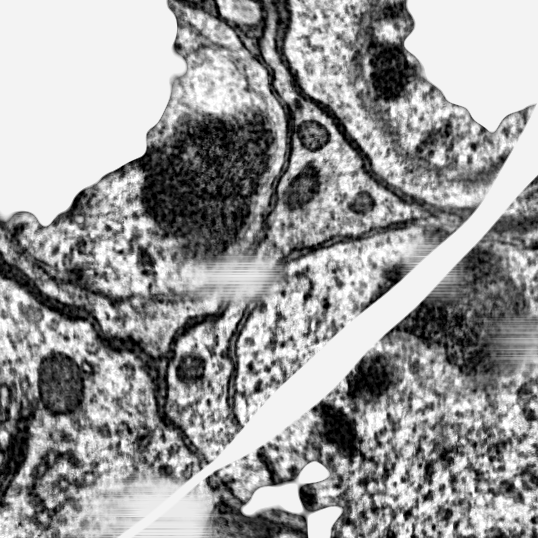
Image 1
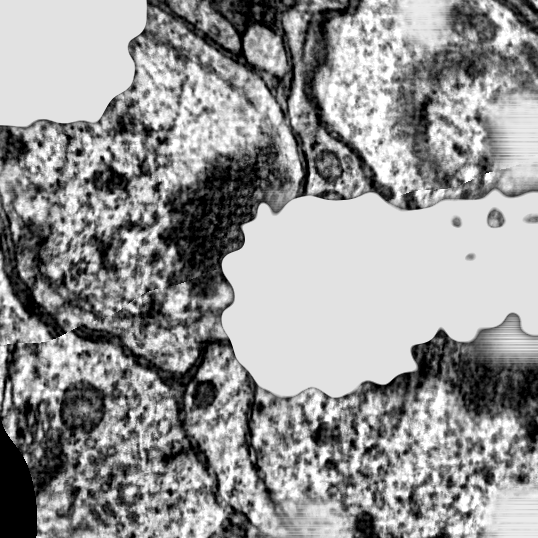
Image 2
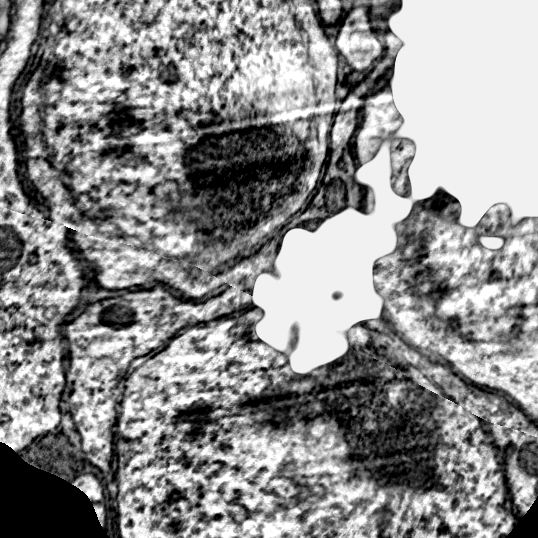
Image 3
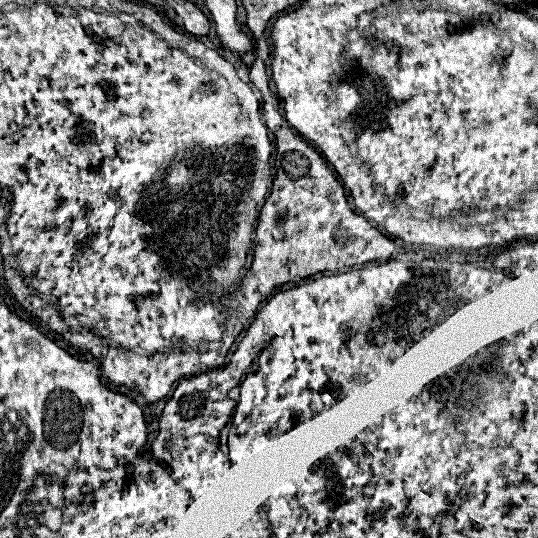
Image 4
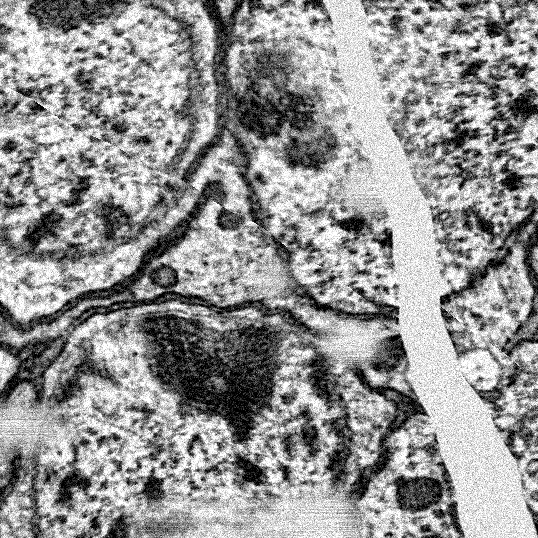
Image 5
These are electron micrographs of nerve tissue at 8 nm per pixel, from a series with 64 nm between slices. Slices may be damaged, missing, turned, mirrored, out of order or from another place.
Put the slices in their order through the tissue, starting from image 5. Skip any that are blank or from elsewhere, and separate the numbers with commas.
5, 4, 1, 3, 2

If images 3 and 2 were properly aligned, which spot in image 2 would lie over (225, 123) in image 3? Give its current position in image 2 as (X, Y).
(185, 189)

